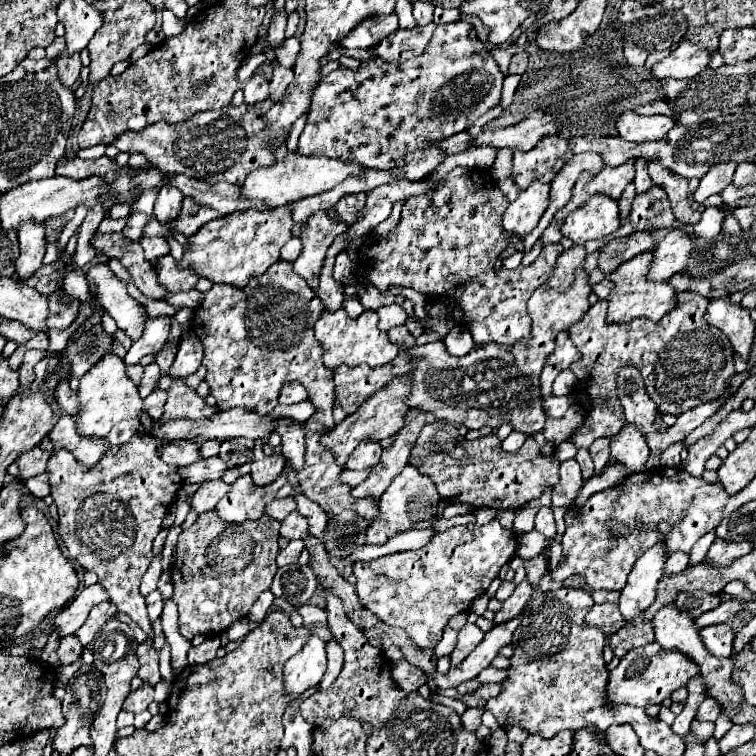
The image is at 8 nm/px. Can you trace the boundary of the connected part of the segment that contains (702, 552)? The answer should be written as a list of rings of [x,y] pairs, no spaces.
[[[709,532],[709,534],[705,534],[693,548],[691,548],[691,551],[689,553],[690,556],[690,562],[691,565],[696,565],[707,556],[707,550],[709,550],[709,546],[713,544],[713,540],[715,540],[715,532]]]

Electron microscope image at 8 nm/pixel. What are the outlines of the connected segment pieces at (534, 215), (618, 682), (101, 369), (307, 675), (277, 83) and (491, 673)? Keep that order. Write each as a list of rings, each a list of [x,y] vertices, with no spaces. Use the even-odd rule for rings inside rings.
[[[533,182],[527,190],[519,194],[515,202],[511,202],[503,214],[503,228],[509,234],[515,234],[519,238],[525,238],[543,216],[543,210],[547,210],[549,202],[549,184]]]
[[[647,644],[631,650],[625,658],[621,658],[619,666],[611,670],[607,682],[607,702],[631,706],[661,704],[677,688],[683,688],[695,674],[699,674],[699,666],[691,662],[685,654],[677,650],[665,650],[659,644]]]
[[[107,352],[107,356],[101,358],[99,364],[95,364],[79,384],[79,400],[83,404],[81,414],[75,416],[77,420],[77,432],[83,436],[93,436],[93,438],[105,438],[111,428],[127,418],[139,418],[143,412],[143,400],[137,392],[137,386],[127,378],[125,372],[125,362],[115,356],[113,352]]]
[[[309,638],[299,654],[291,656],[285,664],[285,690],[289,694],[303,694],[307,688],[317,686],[327,670],[325,640]]]
[[[273,64],[273,80],[271,80],[271,100],[283,98],[287,86],[293,82],[293,68],[285,68],[281,64]]]
[[[487,668],[477,676],[477,680],[483,682],[483,684],[487,684],[487,682],[503,682],[507,678],[509,678],[509,672],[507,670],[497,670],[497,668]]]

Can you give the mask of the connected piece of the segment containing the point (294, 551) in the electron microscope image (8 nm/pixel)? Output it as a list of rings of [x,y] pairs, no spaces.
[[[299,540],[299,542],[289,542],[289,546],[283,548],[283,550],[279,552],[279,556],[277,556],[277,564],[279,564],[279,566],[297,564],[301,550],[303,550],[303,540]]]

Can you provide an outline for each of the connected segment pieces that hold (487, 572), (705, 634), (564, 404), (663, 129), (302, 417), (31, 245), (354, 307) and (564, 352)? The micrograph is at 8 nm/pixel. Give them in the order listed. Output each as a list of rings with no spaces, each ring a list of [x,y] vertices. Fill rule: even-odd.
[[[491,520],[485,526],[475,524],[473,530],[469,530],[467,526],[449,528],[445,532],[435,534],[433,542],[421,550],[397,552],[397,554],[381,556],[371,562],[355,562],[353,574],[357,578],[355,588],[357,588],[359,604],[361,608],[367,608],[369,612],[373,612],[381,622],[407,630],[417,646],[433,648],[443,636],[443,630],[449,618],[453,618],[457,612],[469,610],[471,602],[477,596],[487,592],[491,582],[497,578],[499,570],[515,556],[515,550],[517,550],[517,538],[513,530],[503,528],[497,520]]]
[[[715,624],[715,626],[705,626],[701,630],[701,638],[707,646],[707,650],[713,656],[731,656],[731,644],[733,644],[733,630],[729,624]]]
[[[551,396],[551,398],[547,398],[547,402],[543,402],[543,408],[545,408],[547,416],[561,418],[569,408],[569,400],[567,400],[567,396]]]
[[[625,112],[617,118],[615,128],[619,136],[631,142],[661,140],[671,130],[671,118],[669,116],[639,116],[635,112]]]
[[[301,402],[301,404],[291,404],[285,406],[285,416],[297,418],[297,422],[305,422],[315,414],[315,408],[311,406],[311,402]]]
[[[23,222],[17,230],[21,256],[17,258],[17,276],[31,278],[41,266],[45,256],[45,224],[41,222]]]
[[[345,296],[343,308],[347,310],[347,314],[349,314],[351,318],[357,318],[357,316],[363,312],[363,306],[361,306],[361,302],[359,302],[359,296]]]
[[[567,332],[557,334],[557,350],[551,352],[551,356],[545,362],[545,386],[543,386],[543,398],[551,396],[551,384],[557,378],[559,372],[567,370],[575,360],[579,360],[581,354],[571,342]]]

